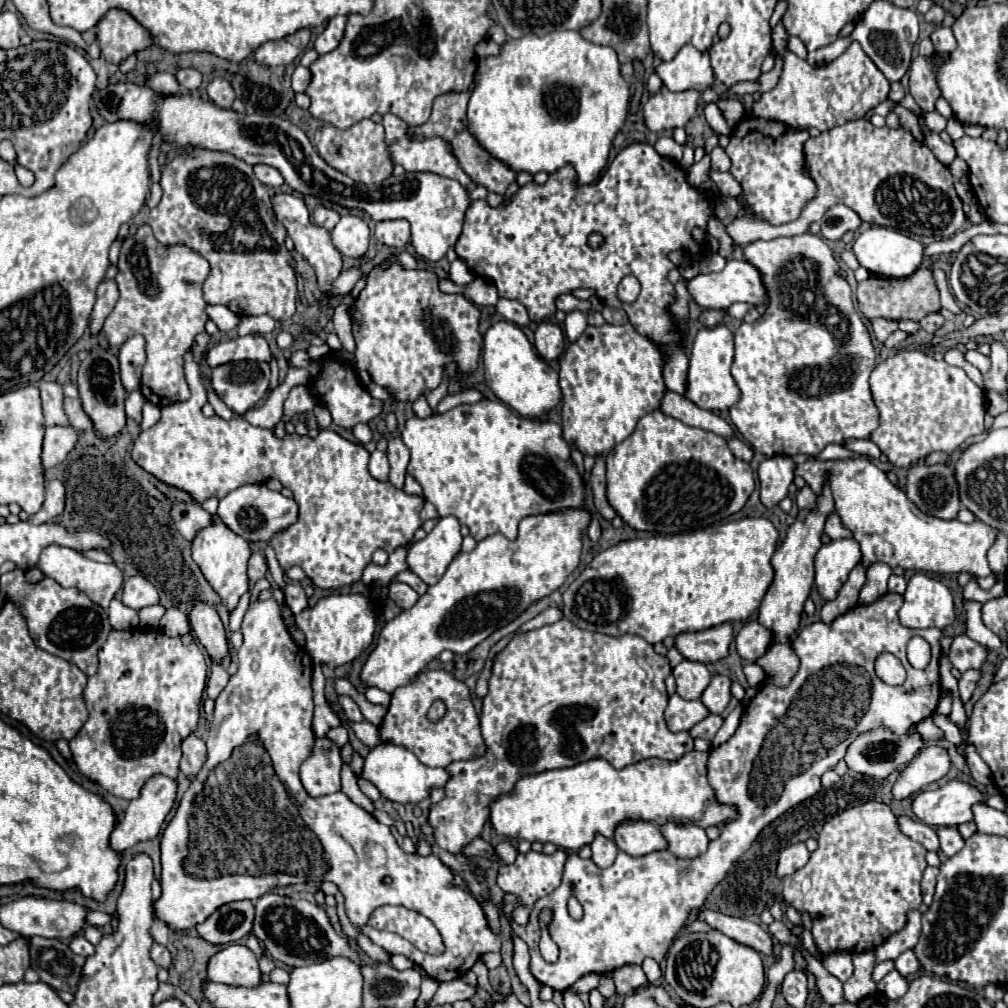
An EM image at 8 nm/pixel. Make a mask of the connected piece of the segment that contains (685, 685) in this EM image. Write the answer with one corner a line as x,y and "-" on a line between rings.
682,660
674,666
672,674
676,678
676,694
684,700
698,700
712,678
706,664
692,660

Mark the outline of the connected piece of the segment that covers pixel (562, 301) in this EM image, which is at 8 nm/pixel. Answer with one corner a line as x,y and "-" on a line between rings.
563,294
556,299
556,307
565,313
576,309
587,313
591,308
591,302
590,300
577,299
572,294

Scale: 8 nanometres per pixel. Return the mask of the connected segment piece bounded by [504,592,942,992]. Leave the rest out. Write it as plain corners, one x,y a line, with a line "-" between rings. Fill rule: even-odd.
884,594
878,602
868,604
868,606
856,606
848,610
846,614
838,616
832,624
822,624
814,622
806,626
798,638
792,642
792,648
796,656
800,658
800,668
796,676
790,680
788,686
776,686
770,680
764,680
762,686
758,688
758,694
744,704
744,714
740,718
740,726
736,728
734,736
720,744
718,748
712,748
708,754
708,784
716,792
716,800
720,804
728,804
736,808
736,818
728,820
720,836
710,842
708,850
702,856
696,856
692,860
682,860
670,850
656,850
644,856
630,856
626,852
618,852
616,862
602,870
598,868
592,860
582,860
576,852
570,852
566,858
564,866
564,876
560,886
550,892
548,896
540,898
530,914
528,926
518,926
510,914
516,906
516,898
512,894
506,894
506,904
504,904
504,914
510,920
510,926
514,926
514,932
530,946
530,956
532,964
530,970
538,982
552,986
554,990
562,992
568,986
572,986
580,976
590,974
590,972
610,972
616,970
624,964
642,964
644,958
654,958
660,962
678,932
686,926
686,920
692,910
700,910
708,894
714,890
718,882
722,882
730,870
730,866
752,846
756,836
778,816
782,816
786,810
792,806
800,804
802,800
812,798
822,786
820,786
820,776
834,768
846,754
848,746
864,732
876,730
880,726
886,726
894,734
906,734
912,726
916,726
920,720
928,718
934,714
936,704
940,700
940,678
938,678
938,658
942,654
940,648
940,638
942,630
932,628
932,630
910,630
900,624
898,620
898,610
902,606
904,598
900,594
-
912,636
922,636
930,646
932,646
932,660
924,670
914,670
906,658
906,642
-
882,652
894,652
898,654
902,666
906,668
906,682
900,686
890,686
884,684
876,672
874,672
874,660
-
576,896
578,902
584,908
584,918
574,920
570,918
566,904
568,898
-
542,910
552,912
552,920
548,924
548,932
552,940
560,948
560,958
556,964
544,962
544,958
538,952
538,942
540,942
540,912

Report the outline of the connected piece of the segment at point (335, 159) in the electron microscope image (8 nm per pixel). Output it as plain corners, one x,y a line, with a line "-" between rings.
362,120
346,130
338,130
336,126
322,126
314,134
314,142
318,154
342,174
362,182
362,184
378,184
392,174
392,160
390,152
384,144
384,128
382,124
374,124
372,120

